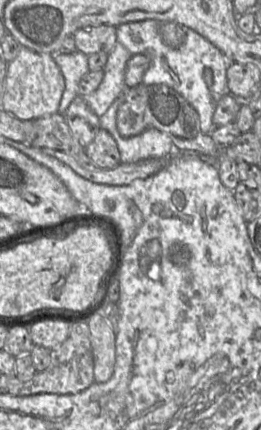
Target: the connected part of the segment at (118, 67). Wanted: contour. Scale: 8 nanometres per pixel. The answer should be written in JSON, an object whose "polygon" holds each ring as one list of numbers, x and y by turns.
{"polygon":[[116,42,107,56,102,82,93,93,83,96,90,110,98,117,101,117,126,90,125,70,132,54]]}

